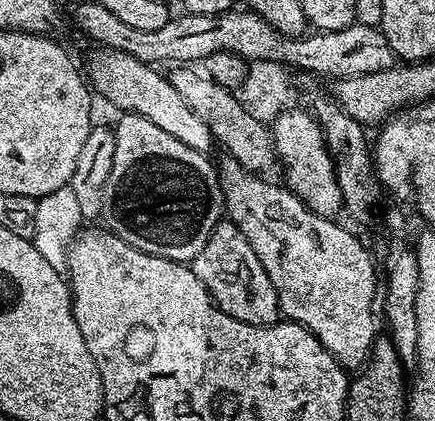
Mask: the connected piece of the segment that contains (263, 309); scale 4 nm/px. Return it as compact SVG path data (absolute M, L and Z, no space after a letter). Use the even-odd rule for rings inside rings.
M222 219L215 226L211 238L207 238L207 246L199 250L197 257L191 261L191 267L199 282L203 282L203 286L209 291L209 297L227 314L231 314L231 318L248 324L278 323L281 307L277 305L275 286L271 286L271 278L267 278L263 262L255 258L251 242L243 238L232 220Z

